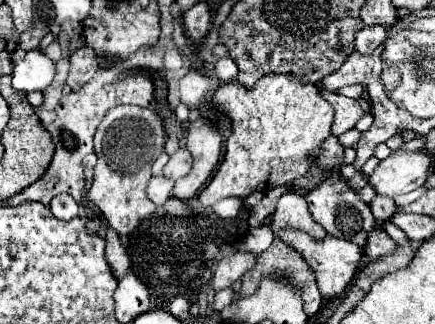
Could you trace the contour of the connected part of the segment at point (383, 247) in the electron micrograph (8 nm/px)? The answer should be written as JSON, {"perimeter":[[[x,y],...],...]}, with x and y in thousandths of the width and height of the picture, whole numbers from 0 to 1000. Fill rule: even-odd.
{"perimeter":[[[864,701],[864,707],[851,719],[851,731],[846,731],[841,756],[837,756],[832,818],[860,806],[864,793],[883,793],[883,787],[892,787],[892,781],[901,787],[901,781],[910,781],[910,769],[915,769],[910,744],[906,744],[878,701]]]}

